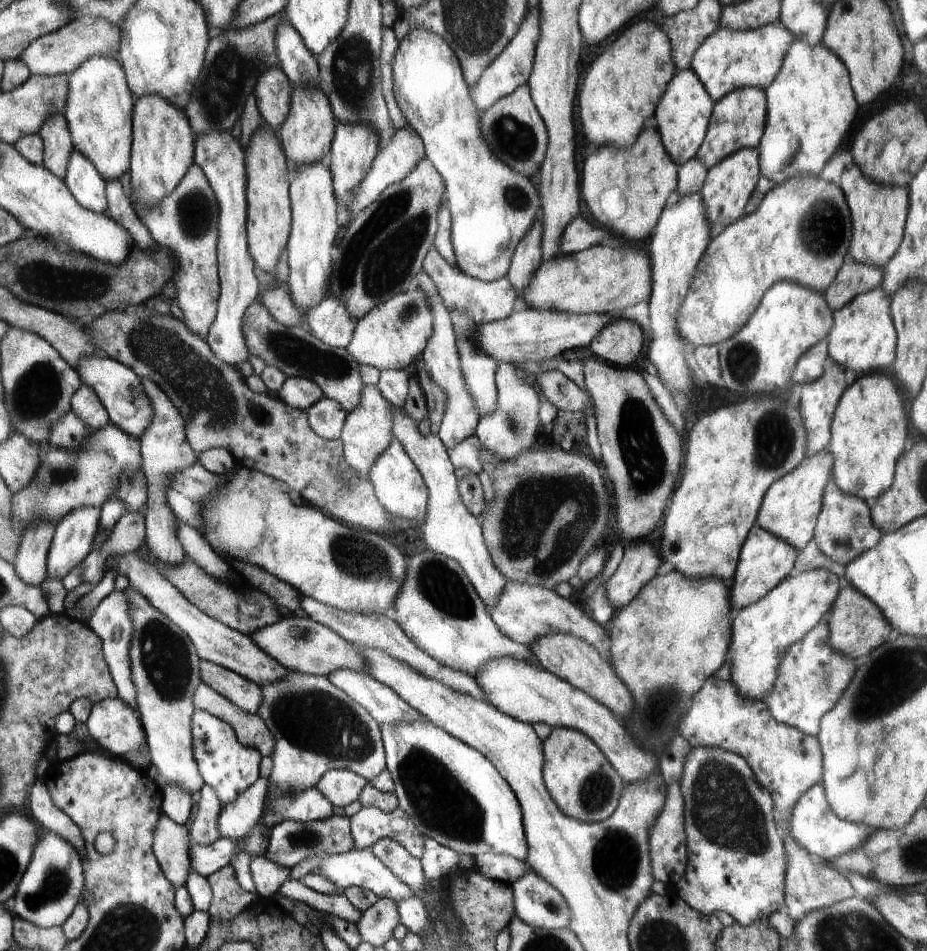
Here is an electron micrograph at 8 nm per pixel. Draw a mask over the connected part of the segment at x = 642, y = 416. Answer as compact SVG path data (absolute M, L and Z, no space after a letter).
M586 360L585 388L591 394L596 408L597 433L605 474L609 476L615 501L615 518L618 534L624 540L640 540L652 534L664 516L664 508L670 504L670 496L676 486L676 478L682 466L682 440L664 416L650 392L646 381L638 372L616 366L602 366L600 360Z

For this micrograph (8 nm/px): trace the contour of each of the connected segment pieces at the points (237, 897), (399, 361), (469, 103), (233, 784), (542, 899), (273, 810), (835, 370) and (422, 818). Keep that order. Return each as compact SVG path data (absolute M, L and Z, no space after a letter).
M231 865L207 876L212 894L209 913L215 921L232 920L241 910L252 904L252 898L236 884Z
M416 286L374 307L358 320L346 350L360 365L370 364L379 371L405 369L416 362L427 348L435 330L434 318L429 296Z
M412 29L403 39L399 42L394 60L393 60L393 91L395 99L397 100L399 109L406 120L408 125L412 127L417 135L422 139L425 148L425 157L437 168L440 176L443 177L446 191L444 191L445 202L449 206L452 220L452 236L451 241L455 249L455 257L457 266L460 270L467 274L469 277L481 281L495 281L499 278L506 277L510 268L510 263L514 259L514 252L518 248L519 243L522 242L527 236L527 232L534 227L537 217L538 209L540 209L540 192L538 192L534 181L522 173L516 172L512 167L509 167L504 161L501 161L495 156L493 150L489 147L483 128L481 127L481 112L477 104L472 100L472 92L470 86L467 84L463 76L462 64L459 62L459 57L455 55L455 51L451 45L432 31L427 29Z
M195 707L194 711L191 728L194 757L205 783L208 783L218 793L224 806L227 802L233 801L238 795L248 790L256 782L256 779L262 777L259 772L259 764L264 756L259 749L244 745L238 739L235 729L227 721L212 716L211 713L200 707Z
M528 871L511 884L515 914L533 927L563 929L571 923L571 908L556 887L538 873Z
M269 780L261 818L263 833L268 837L273 826L283 820L307 823L326 818L333 811L333 804L324 798L316 786L281 791L278 787L273 787Z
M834 366L810 385L801 385L799 409L807 432L806 456L827 450L831 420L842 393L847 389L844 368Z
M426 718L382 726L387 769L395 784L399 807L425 836L457 853L477 857L484 853L526 858L526 828L522 828L523 809L508 780L478 749L463 743L446 729Z

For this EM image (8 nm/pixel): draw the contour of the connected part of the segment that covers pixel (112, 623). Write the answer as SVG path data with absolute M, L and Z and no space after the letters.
M114 589L108 596L106 596L106 598L103 598L98 603L98 606L91 612L91 615L87 620L87 625L94 632L96 632L96 634L100 636L101 640L103 641L104 656L106 656L107 664L110 666L111 675L114 677L116 688L119 691L119 697L127 705L131 705L131 707L136 710L138 716L140 717L140 722L142 722L143 724L143 721L141 720L142 716L140 716L139 711L137 710L135 684L134 681L132 680L132 675L131 675L131 660L130 660L129 646L130 643L132 642L133 618L129 607L127 592Z

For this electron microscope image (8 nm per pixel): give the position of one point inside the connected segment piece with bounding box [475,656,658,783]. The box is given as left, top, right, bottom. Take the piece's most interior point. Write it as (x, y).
(523, 689)

